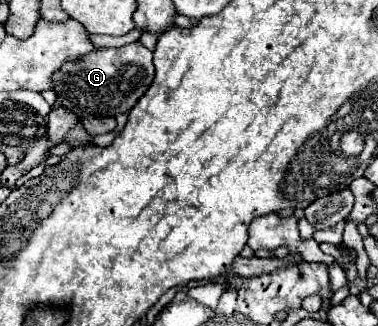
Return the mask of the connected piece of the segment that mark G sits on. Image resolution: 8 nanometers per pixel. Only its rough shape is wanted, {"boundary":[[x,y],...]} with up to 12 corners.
{"boundary":[[139,40],[55,72],[77,118],[129,112],[155,76]]}

